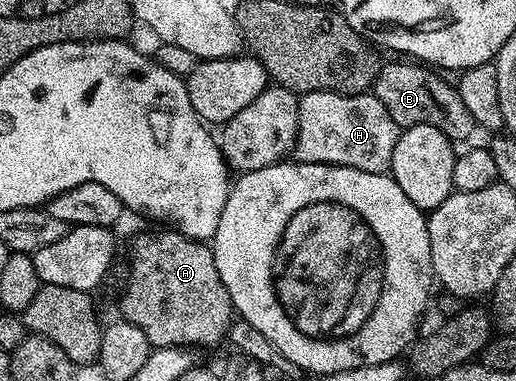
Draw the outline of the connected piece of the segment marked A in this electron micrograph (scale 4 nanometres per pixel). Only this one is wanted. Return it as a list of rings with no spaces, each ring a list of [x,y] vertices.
[[[158,229],[158,233],[141,233],[133,241],[133,262],[121,293],[120,316],[135,323],[153,349],[224,342],[235,310],[223,279],[219,279],[212,248],[176,229]]]

